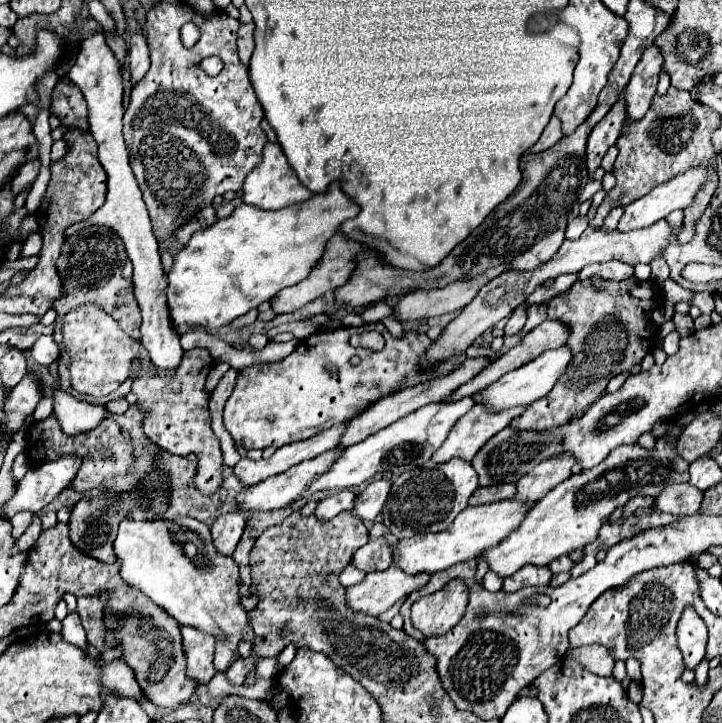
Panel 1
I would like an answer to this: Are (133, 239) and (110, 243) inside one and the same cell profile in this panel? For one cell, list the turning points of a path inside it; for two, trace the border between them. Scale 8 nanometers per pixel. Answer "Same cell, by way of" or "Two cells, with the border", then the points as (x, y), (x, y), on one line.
Two cells, with the border (72, 234), (91, 226), (109, 227), (123, 241), (128, 259)

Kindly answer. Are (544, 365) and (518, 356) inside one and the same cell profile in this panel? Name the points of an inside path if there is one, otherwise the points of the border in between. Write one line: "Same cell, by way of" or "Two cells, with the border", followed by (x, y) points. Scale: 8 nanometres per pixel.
Two cells, with the border (501, 378), (507, 372), (512, 372), (521, 366), (527, 365), (531, 360), (543, 354), (543, 352), (564, 346)

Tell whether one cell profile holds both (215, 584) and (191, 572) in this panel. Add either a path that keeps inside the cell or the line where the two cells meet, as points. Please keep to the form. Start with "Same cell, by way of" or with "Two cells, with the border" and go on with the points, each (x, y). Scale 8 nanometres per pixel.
Same cell, by way of (196, 574)

